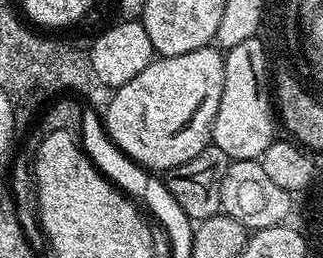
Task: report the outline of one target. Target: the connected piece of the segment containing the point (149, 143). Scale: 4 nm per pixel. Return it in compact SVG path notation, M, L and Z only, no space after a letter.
M207 46L200 50L192 50L188 54L176 54L175 56L158 56L132 82L114 89L112 102L106 107L104 113L104 123L107 135L114 140L114 145L118 147L126 156L129 156L137 164L141 164L147 170L165 170L172 166L180 166L180 162L188 162L188 158L196 158L200 150L204 150L206 145L211 143L210 131L216 118L216 110L220 106L220 94L224 90L224 66L226 65L223 53L217 47Z

